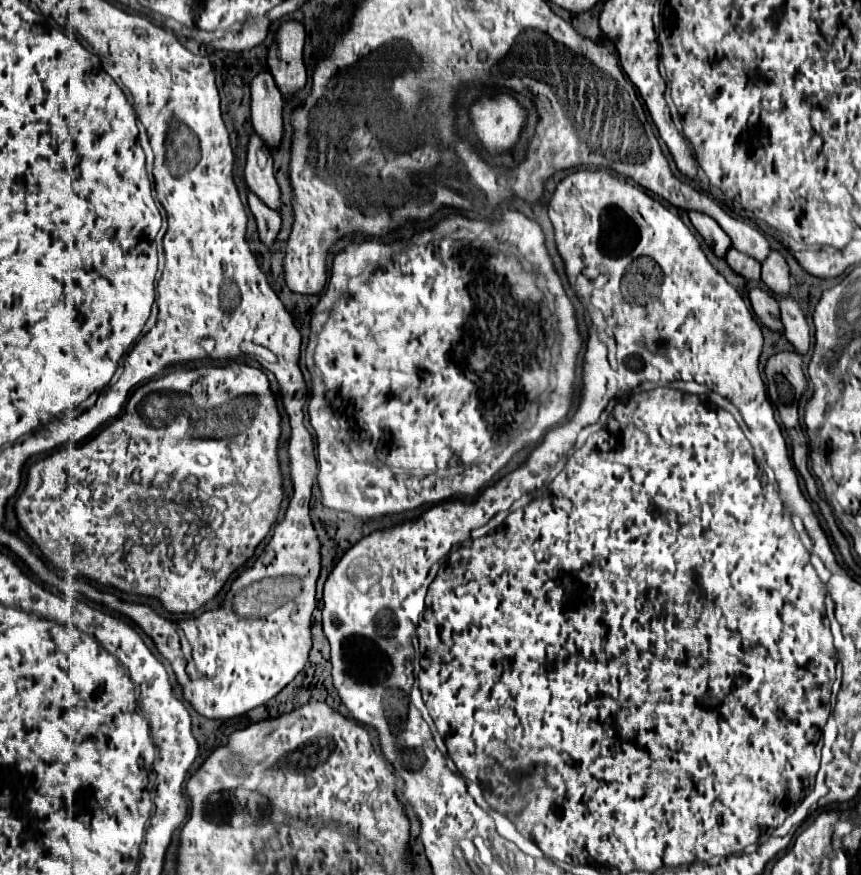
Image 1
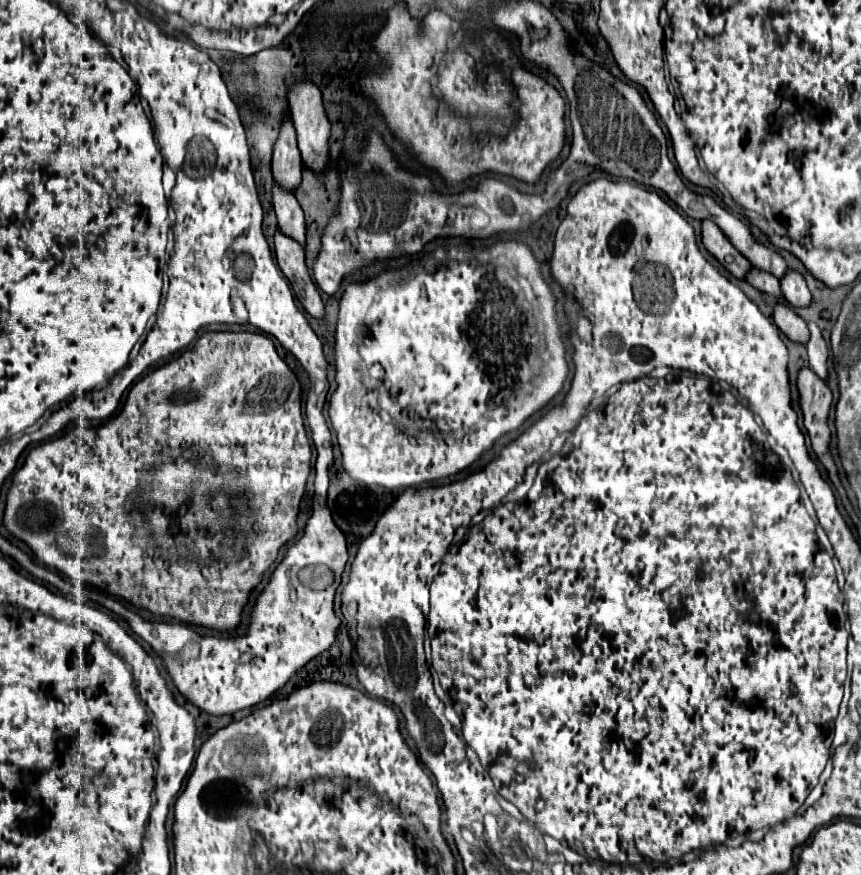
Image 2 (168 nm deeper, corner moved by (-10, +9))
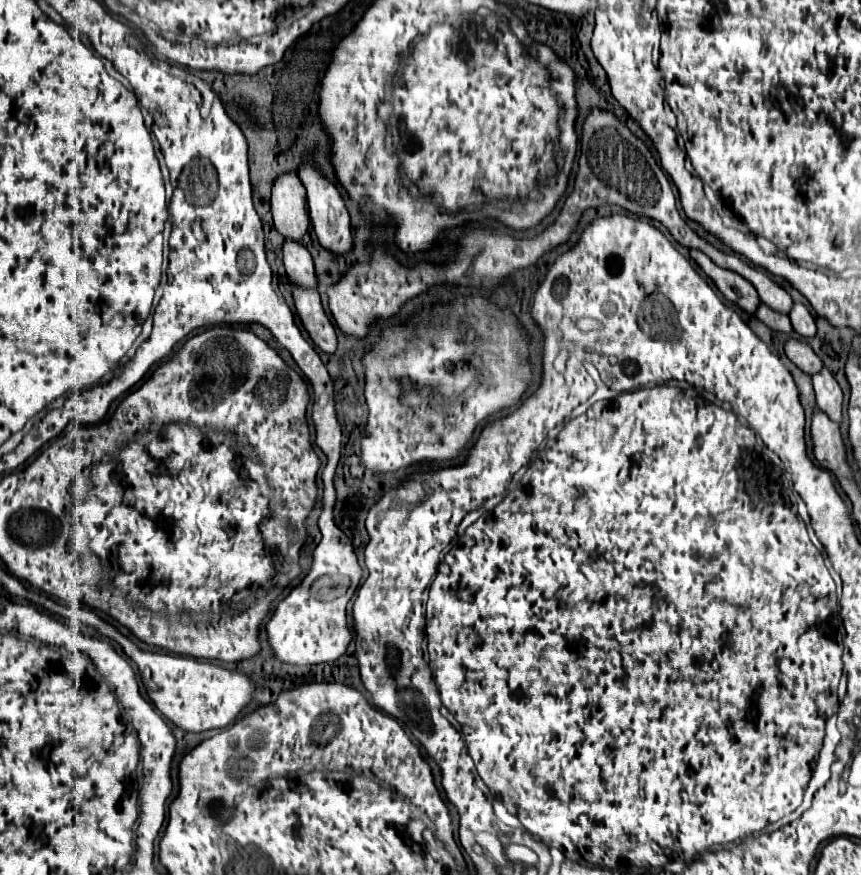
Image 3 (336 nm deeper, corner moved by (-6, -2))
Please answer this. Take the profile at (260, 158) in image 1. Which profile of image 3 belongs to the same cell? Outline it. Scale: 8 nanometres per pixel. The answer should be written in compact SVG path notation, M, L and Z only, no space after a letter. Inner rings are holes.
M285 242L283 262L291 284L299 288L317 288L317 276L315 276L311 254L301 244Z

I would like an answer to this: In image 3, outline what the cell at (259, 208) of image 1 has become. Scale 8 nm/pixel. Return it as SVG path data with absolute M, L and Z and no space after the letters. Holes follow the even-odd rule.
M291 286L293 298L295 298L295 308L297 314L303 322L303 328L309 332L313 344L321 348L325 354L335 354L337 350L337 334L335 326L327 318L319 292L317 290L305 290Z

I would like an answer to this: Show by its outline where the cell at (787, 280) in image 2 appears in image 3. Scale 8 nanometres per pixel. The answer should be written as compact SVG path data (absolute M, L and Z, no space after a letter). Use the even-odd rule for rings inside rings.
M795 304L791 314L791 324L793 324L793 330L801 336L801 338L813 338L817 328L815 328L815 320L813 316L809 314L809 310L803 306L803 304Z

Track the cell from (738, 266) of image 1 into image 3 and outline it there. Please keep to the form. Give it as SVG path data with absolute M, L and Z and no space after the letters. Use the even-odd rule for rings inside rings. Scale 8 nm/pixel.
M765 304L759 306L757 318L759 318L767 328L771 328L771 330L775 330L775 332L783 332L783 334L793 332L793 326L791 326L789 316L783 316L783 314L779 314L779 312L771 312L771 308L767 308Z

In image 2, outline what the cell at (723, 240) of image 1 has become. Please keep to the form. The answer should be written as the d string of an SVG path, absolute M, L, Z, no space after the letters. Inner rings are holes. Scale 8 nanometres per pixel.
M711 219L703 221L703 245L707 247L707 251L735 277L745 277L747 273L747 265L751 265L747 261L745 255L741 255L735 245L729 241L729 237L721 231L719 225L715 225Z

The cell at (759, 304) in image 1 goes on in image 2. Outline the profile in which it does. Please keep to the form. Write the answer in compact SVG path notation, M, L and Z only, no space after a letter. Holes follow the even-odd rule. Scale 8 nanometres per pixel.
M777 303L773 309L773 321L791 341L807 343L807 323L793 311L791 305Z

